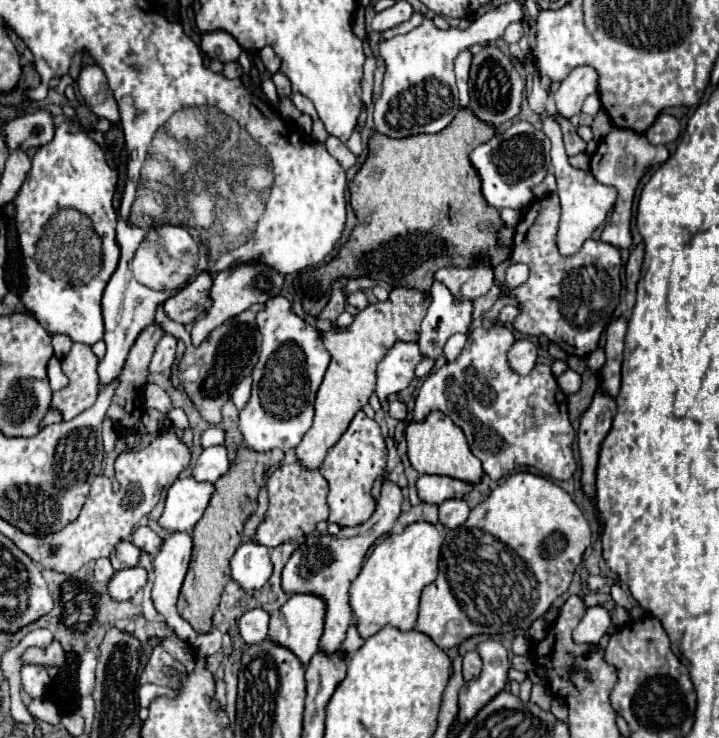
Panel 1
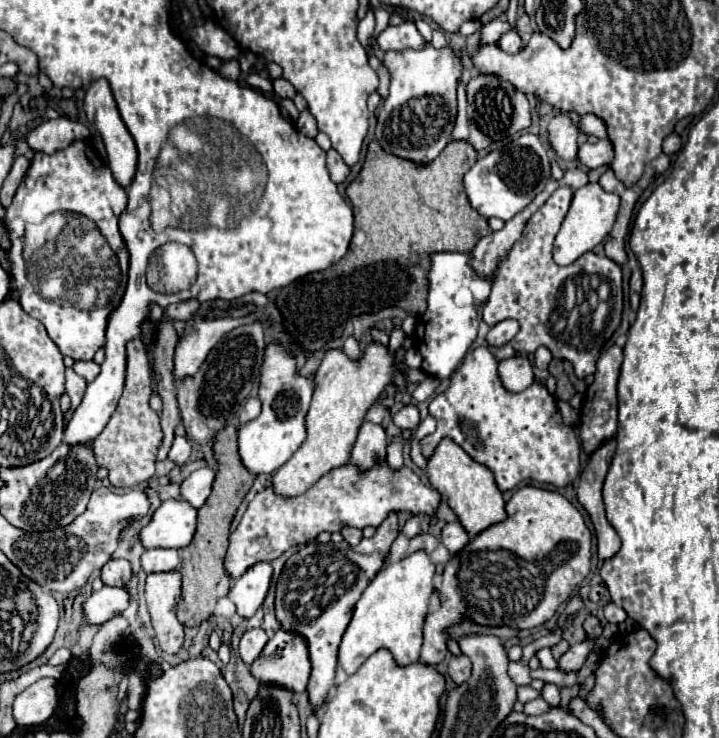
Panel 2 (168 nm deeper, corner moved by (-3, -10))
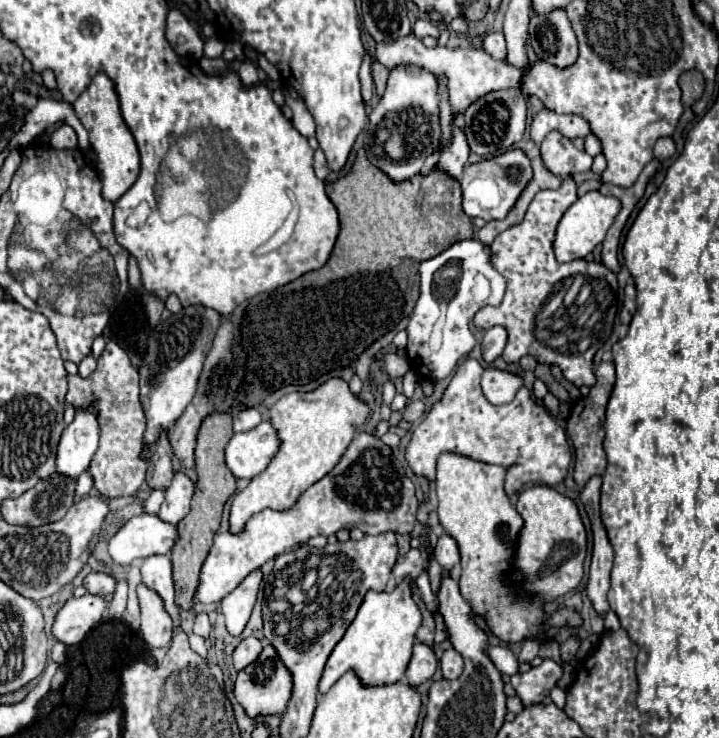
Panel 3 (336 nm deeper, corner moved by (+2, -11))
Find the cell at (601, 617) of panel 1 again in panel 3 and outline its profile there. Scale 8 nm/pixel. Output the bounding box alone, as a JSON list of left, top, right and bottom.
[510,659,562,707]

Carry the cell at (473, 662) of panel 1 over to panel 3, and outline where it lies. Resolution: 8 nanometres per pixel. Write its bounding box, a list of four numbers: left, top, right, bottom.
[440,649,464,679]

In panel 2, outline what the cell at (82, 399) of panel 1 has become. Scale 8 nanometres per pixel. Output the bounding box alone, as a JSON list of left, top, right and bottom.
[73,360,101,384]

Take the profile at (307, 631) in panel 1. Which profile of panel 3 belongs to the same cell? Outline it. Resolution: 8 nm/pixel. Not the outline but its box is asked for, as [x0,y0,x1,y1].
[234,645,290,719]

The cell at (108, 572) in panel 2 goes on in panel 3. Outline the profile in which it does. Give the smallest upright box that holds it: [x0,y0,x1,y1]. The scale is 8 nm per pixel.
[82,573,116,597]

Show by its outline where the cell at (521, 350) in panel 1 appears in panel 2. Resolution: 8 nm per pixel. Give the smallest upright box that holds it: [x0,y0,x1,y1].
[499,356,533,392]

